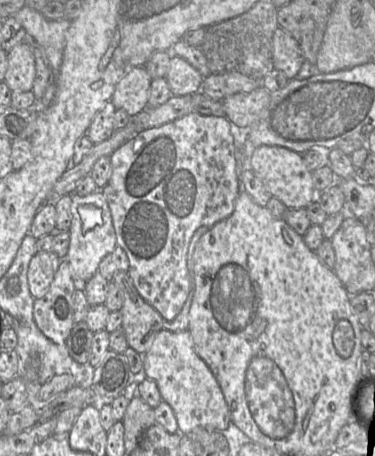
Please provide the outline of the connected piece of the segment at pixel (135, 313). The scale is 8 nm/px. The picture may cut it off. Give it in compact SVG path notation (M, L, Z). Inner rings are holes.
M119 271L113 275L112 282L114 282L119 289L123 292L123 305L121 308L122 314L122 329L125 334L128 346L134 349L139 354L145 354L150 348L153 338L160 330L169 330L171 332L181 332L188 329L189 324L189 311L192 303L192 299L195 292L195 279L189 277L190 290L186 302L182 307L179 314L171 321L165 320L152 306L146 303L139 295L132 279L130 278L128 271Z

